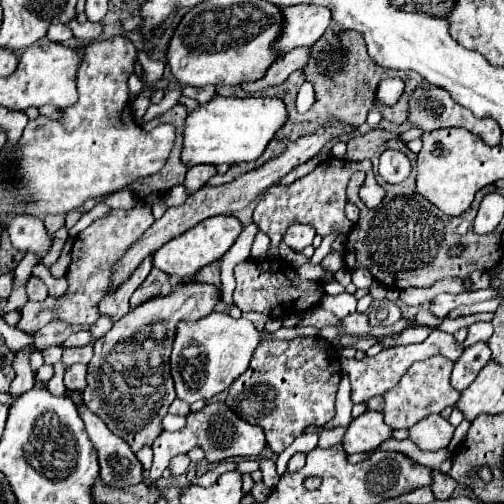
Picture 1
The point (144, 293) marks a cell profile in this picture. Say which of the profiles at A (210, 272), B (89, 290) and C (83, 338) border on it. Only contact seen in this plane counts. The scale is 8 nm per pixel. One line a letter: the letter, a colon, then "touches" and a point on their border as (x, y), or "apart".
A: apart
B: apart
C: apart

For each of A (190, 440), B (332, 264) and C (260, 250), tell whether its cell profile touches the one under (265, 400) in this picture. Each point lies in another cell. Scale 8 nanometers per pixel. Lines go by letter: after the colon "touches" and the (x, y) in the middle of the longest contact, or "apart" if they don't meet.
A: touches (248, 421)
B: apart
C: apart

